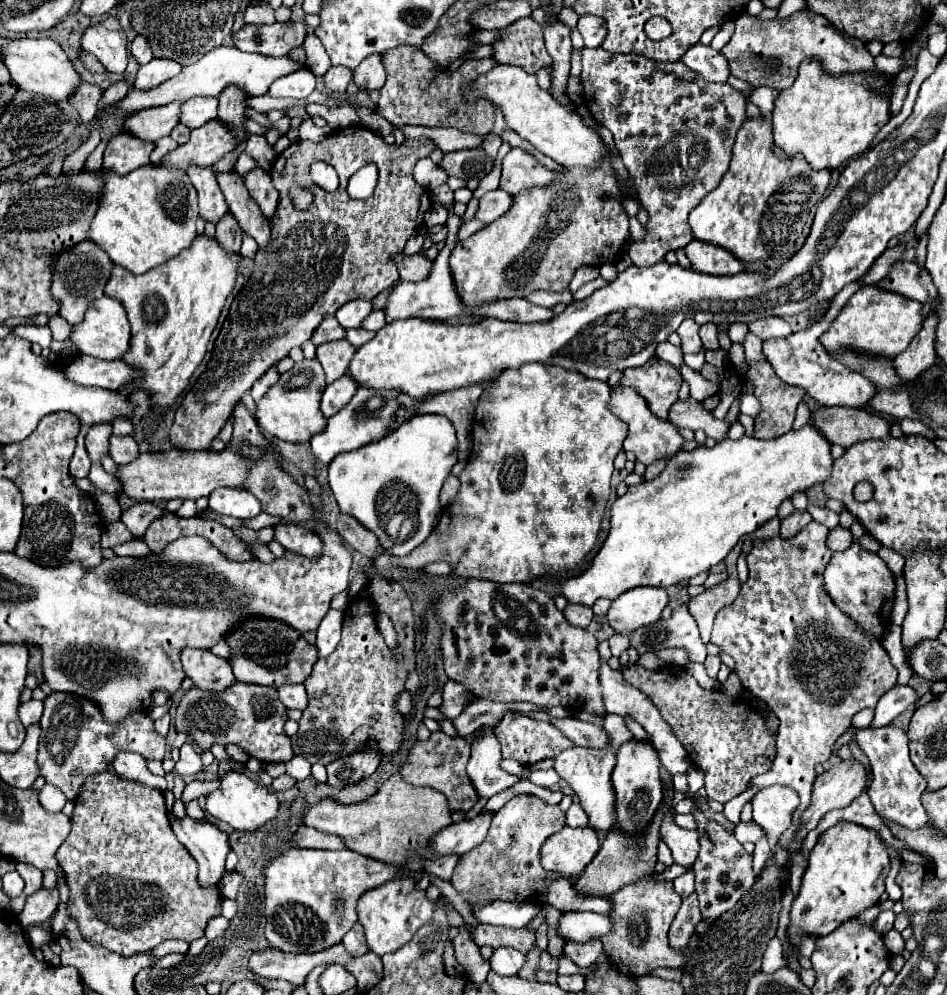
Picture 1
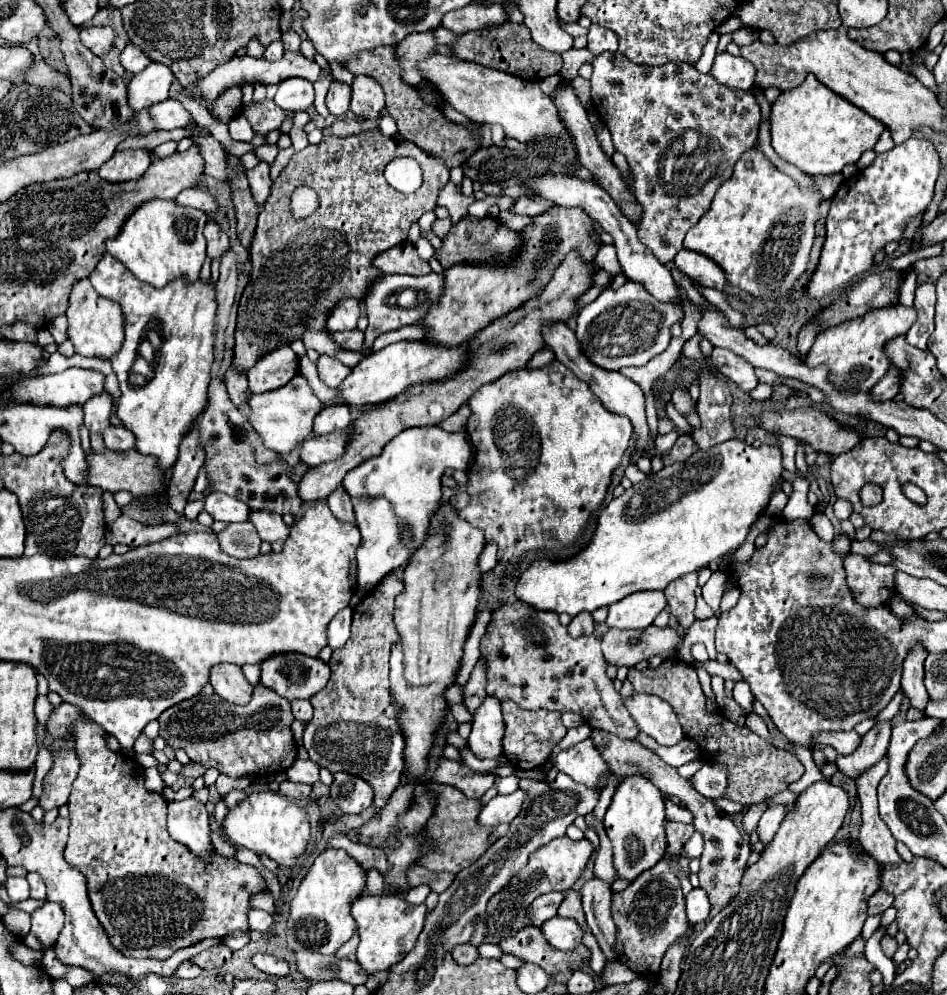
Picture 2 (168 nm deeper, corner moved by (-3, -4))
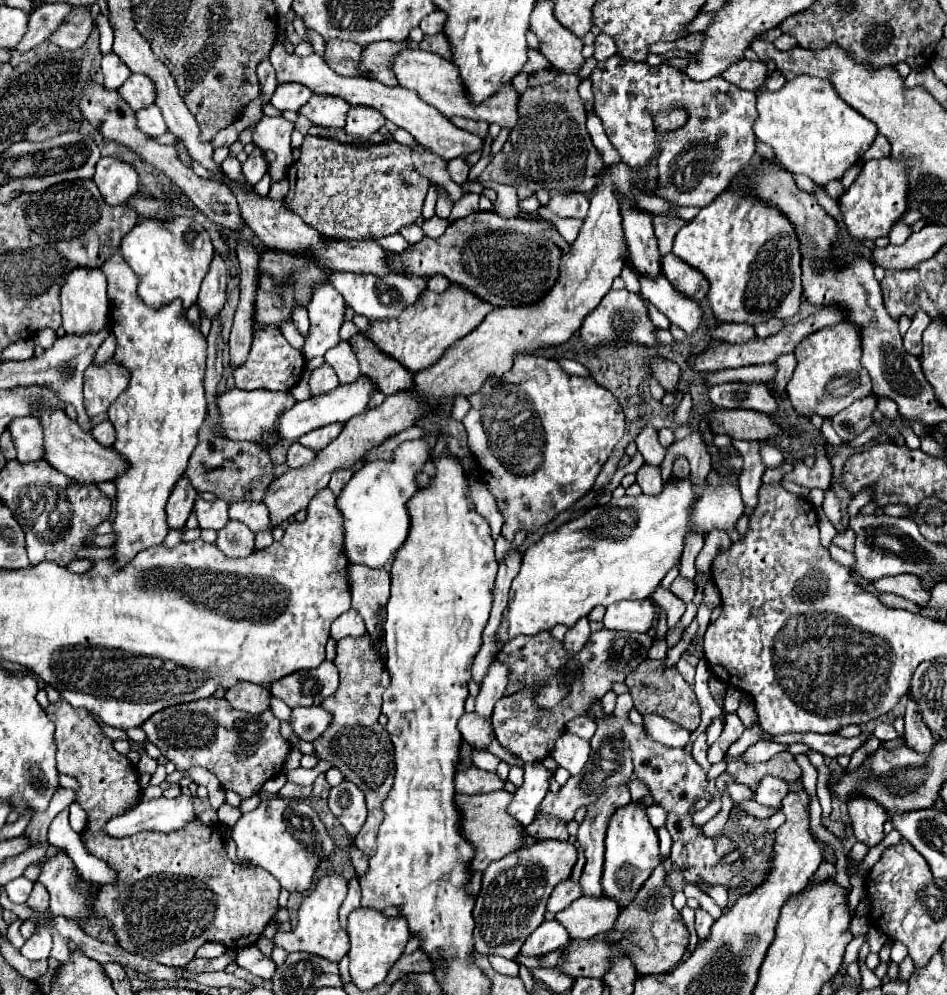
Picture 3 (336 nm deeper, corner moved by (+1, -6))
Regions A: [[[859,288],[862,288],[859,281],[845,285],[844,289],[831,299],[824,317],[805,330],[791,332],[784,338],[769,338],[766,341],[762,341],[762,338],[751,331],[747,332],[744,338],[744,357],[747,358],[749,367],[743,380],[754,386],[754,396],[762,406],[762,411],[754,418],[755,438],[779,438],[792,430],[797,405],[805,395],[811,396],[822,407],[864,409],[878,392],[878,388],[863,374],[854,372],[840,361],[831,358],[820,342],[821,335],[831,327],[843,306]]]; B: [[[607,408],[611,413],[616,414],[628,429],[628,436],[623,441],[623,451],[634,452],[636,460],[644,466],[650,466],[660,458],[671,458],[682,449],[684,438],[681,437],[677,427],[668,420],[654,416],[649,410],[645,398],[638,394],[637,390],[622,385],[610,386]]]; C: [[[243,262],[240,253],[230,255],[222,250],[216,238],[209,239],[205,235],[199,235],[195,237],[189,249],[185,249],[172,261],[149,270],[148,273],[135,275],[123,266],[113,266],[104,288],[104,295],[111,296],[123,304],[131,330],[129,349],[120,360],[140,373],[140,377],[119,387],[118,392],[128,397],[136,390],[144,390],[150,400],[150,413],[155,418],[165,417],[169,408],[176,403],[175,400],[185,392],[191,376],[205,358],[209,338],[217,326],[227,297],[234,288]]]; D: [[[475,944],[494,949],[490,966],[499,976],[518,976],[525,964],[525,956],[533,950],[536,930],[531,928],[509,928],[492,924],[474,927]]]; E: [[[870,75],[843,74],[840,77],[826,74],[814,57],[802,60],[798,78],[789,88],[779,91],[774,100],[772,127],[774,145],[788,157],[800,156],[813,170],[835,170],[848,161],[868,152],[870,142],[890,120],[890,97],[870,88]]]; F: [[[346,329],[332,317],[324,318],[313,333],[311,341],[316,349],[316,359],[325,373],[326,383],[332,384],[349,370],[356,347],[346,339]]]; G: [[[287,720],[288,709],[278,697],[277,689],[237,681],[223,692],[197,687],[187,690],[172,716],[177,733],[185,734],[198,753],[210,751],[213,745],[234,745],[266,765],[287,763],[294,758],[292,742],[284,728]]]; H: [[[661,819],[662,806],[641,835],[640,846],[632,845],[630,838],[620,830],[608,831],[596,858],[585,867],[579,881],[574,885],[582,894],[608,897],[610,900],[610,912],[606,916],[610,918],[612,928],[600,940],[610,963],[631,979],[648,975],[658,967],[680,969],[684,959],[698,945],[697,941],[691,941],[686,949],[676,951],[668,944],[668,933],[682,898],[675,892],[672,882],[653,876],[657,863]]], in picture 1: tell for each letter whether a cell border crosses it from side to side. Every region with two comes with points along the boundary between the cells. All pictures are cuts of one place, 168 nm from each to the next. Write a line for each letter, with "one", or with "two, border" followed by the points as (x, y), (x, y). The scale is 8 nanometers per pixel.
A: two, border (763, 341), (761, 352), (771, 368), (784, 381), (797, 385), (806, 394)
B: one
C: one
D: two, border (494, 949), (507, 946), (525, 954)
E: one
F: two, border (345, 339), (326, 341), (316, 346)
G: one
H: two, border (652, 875), (648, 874), (639, 877), (620, 887), (608, 897)

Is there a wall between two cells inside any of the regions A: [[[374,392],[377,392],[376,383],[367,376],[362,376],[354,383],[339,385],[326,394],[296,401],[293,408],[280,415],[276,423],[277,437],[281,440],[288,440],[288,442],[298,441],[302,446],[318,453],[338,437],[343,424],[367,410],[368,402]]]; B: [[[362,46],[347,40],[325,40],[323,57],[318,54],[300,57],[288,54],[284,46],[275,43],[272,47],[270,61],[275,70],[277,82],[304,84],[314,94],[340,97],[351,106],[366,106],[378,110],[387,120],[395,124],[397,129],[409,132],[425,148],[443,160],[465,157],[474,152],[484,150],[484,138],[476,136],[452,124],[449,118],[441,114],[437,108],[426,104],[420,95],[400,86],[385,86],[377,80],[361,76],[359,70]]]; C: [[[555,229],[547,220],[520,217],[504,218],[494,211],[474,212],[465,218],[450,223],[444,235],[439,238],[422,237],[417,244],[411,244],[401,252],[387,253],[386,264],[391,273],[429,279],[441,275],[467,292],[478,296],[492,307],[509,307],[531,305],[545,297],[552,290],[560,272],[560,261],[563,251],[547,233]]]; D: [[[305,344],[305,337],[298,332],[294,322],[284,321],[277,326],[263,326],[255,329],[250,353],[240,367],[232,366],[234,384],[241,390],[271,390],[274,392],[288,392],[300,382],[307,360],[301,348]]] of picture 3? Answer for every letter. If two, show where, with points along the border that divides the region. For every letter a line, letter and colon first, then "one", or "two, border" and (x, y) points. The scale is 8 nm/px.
A: two, border (342, 425), (338, 422), (328, 423), (309, 431), (298, 440)
B: two, border (323, 57), (323, 61), (341, 75), (360, 75)
C: one
D: two, border (279, 327), (280, 333), (294, 347), (300, 350)

